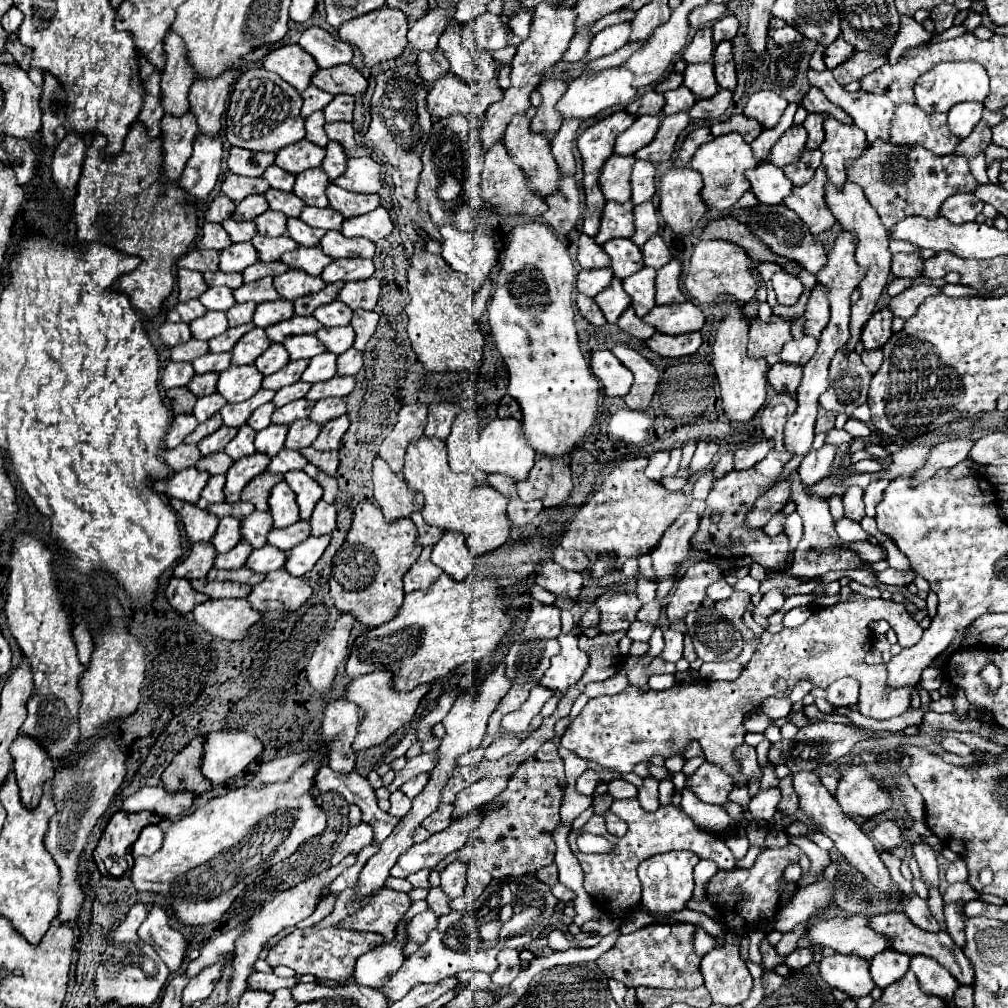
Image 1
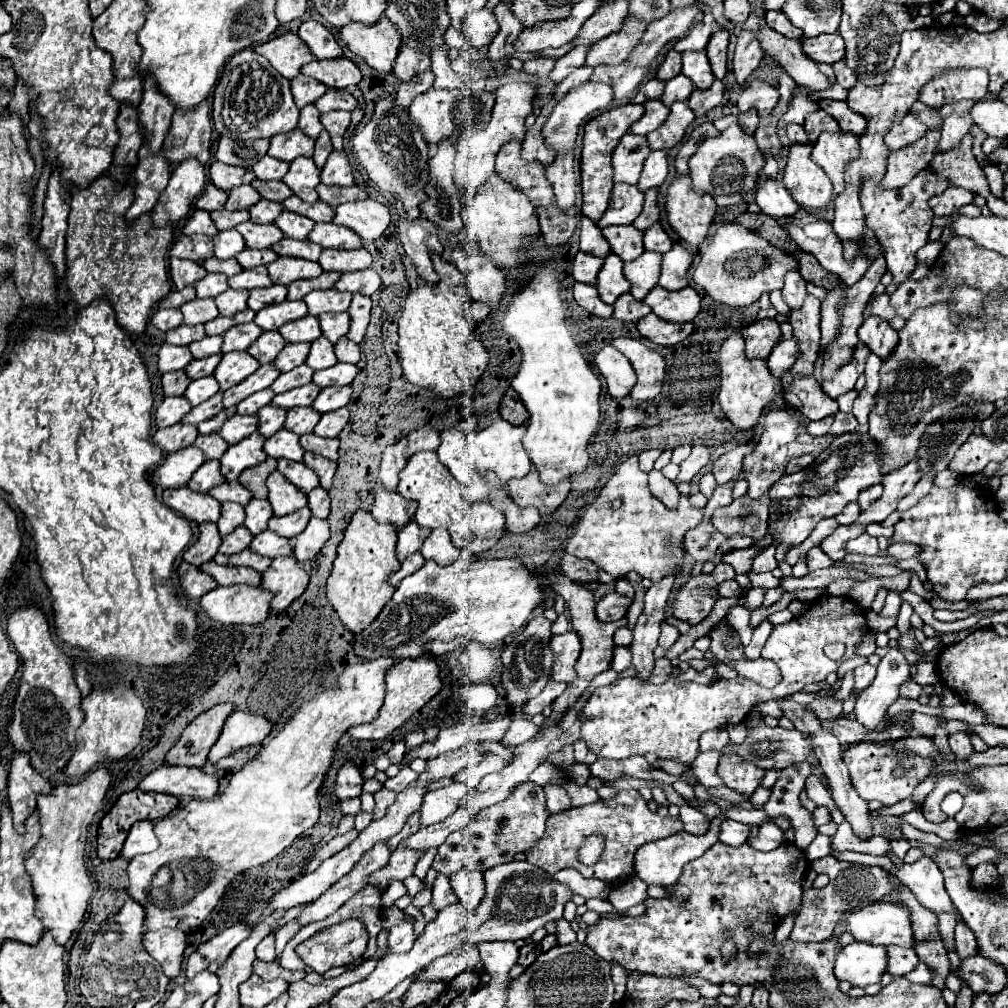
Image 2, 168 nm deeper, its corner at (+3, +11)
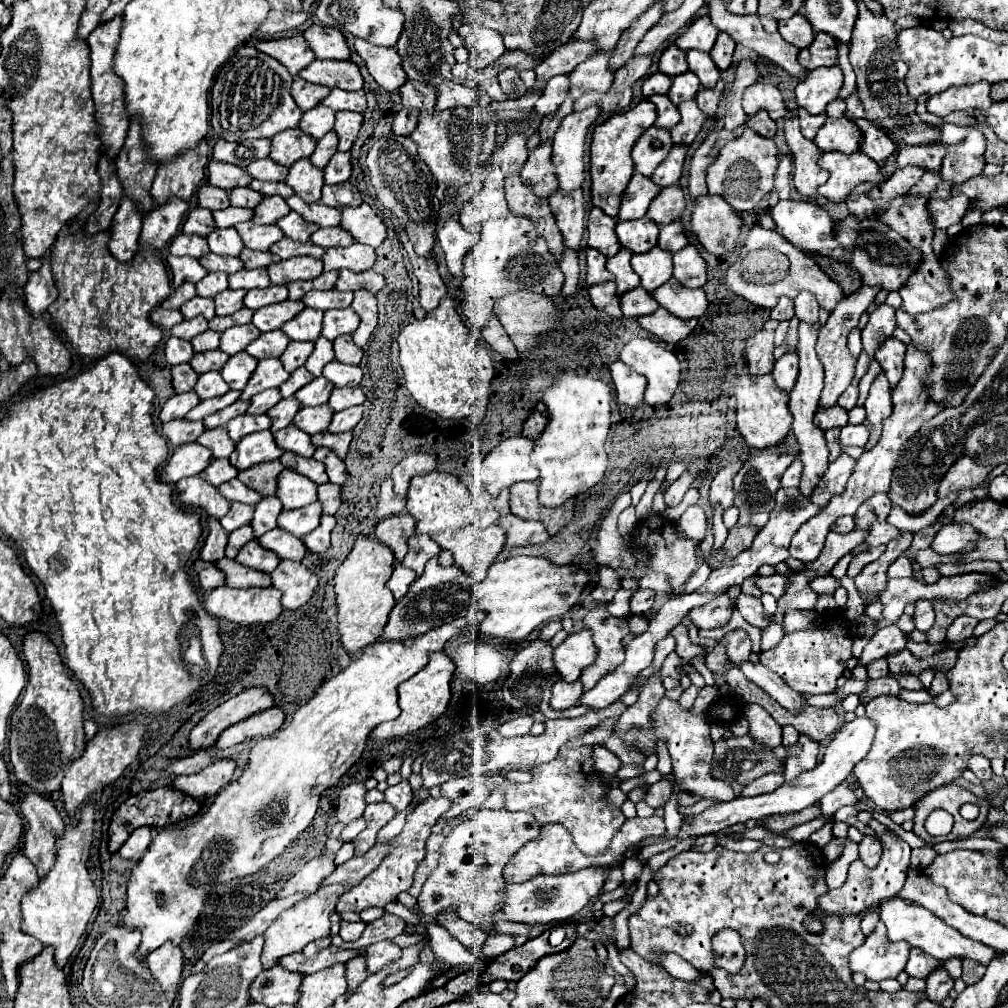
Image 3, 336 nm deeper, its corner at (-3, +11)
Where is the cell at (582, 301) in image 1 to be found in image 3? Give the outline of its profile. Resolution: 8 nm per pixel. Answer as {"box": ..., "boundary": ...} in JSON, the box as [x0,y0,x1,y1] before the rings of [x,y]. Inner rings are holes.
{"box":[588,282,622,318],"boundary":[[[604,282],[604,284],[596,284],[588,288],[588,294],[592,298],[592,304],[598,310],[604,310],[606,314],[614,316],[614,318],[622,318],[622,310],[620,310],[620,298],[616,294],[616,284],[614,282]]]}

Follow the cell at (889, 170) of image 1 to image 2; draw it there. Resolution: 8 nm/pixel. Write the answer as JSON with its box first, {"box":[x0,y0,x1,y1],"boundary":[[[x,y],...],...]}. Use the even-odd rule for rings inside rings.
{"box":[860,170,952,284],"boundary":[[[920,170],[914,180],[910,180],[902,188],[886,190],[876,180],[862,180],[860,184],[860,202],[864,214],[868,216],[868,226],[876,232],[878,242],[884,246],[884,256],[888,262],[888,270],[894,276],[896,284],[902,284],[912,268],[916,266],[916,250],[928,242],[928,232],[932,228],[934,212],[928,206],[928,200],[936,194],[942,194],[952,184],[942,178],[942,174],[934,174],[932,170]]]}

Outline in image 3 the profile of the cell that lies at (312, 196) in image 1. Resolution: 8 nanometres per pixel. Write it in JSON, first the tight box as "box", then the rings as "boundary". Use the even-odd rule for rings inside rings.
{"box":[286,160,324,202],"boundary":[[[298,160],[290,168],[286,184],[292,186],[294,192],[304,202],[318,202],[320,200],[320,190],[324,186],[324,174],[310,160]]]}

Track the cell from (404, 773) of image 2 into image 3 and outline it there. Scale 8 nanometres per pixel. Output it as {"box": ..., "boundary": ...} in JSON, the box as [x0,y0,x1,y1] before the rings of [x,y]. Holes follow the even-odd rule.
{"box":[384,780,412,812],"boundary":[[[402,780],[400,784],[390,786],[390,788],[384,792],[384,796],[386,796],[386,802],[392,804],[392,806],[396,808],[396,812],[406,810],[406,806],[408,806],[410,800],[412,800],[412,788],[410,788],[410,782],[408,782],[408,780]]]}

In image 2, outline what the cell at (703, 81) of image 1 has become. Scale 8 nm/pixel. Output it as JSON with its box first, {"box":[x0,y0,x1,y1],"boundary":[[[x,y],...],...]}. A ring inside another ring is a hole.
{"box":[682,52,714,88],"boundary":[[[684,52],[682,54],[682,72],[694,82],[696,88],[708,88],[714,82],[714,74],[708,62],[706,52]]]}

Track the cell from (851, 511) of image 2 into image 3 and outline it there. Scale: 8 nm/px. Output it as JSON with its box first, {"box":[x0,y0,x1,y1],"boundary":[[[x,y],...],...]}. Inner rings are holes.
{"box":[832,516,854,534],"boundary":[[[844,516],[844,518],[838,518],[834,524],[832,524],[832,532],[840,532],[840,534],[848,534],[854,530],[854,518],[852,516]]]}

